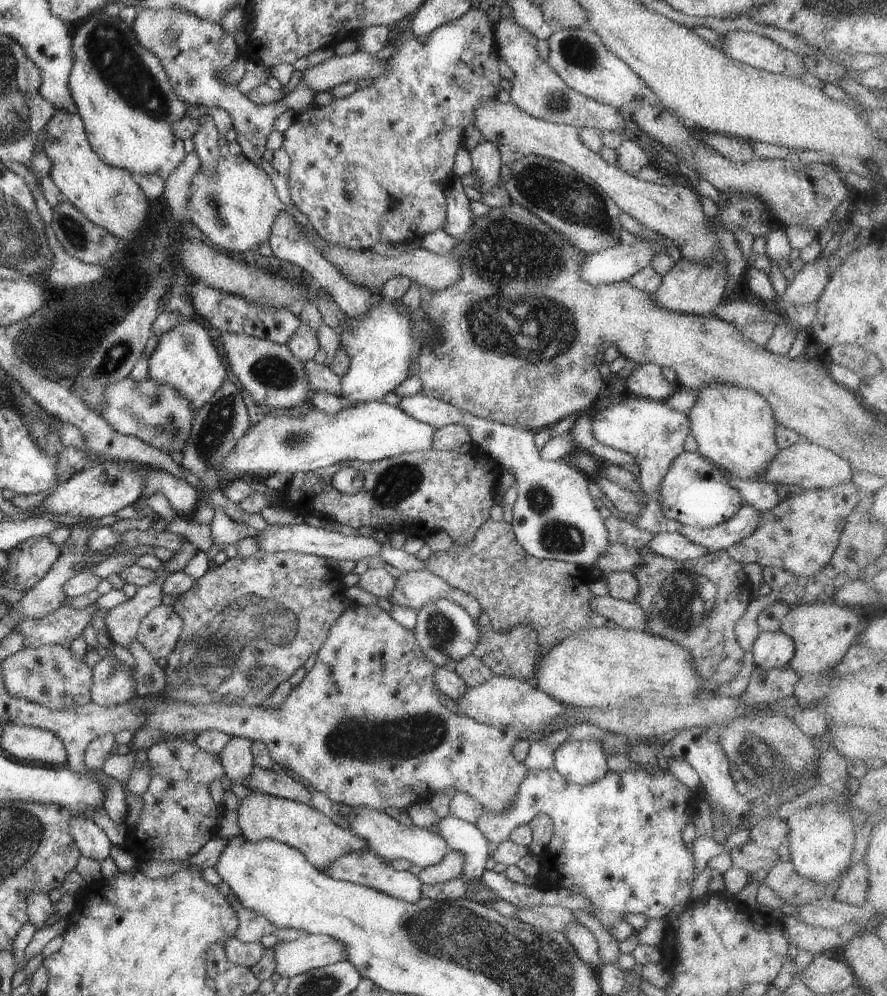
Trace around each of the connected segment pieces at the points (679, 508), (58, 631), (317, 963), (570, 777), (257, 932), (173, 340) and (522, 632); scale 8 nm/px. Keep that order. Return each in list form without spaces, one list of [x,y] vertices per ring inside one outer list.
[[[682,451],[668,467],[658,488],[660,508],[666,518],[699,529],[712,528],[734,516],[743,505],[740,492],[730,486],[726,473],[698,452]]]
[[[96,603],[80,610],[62,605],[44,618],[24,618],[16,624],[15,630],[24,634],[24,647],[71,646],[72,640],[92,624],[94,614],[100,609]]]
[[[308,933],[308,936],[288,942],[281,940],[272,950],[275,952],[275,972],[286,978],[348,958],[346,946],[340,940],[320,933]]]
[[[592,739],[562,742],[553,768],[568,782],[578,784],[592,784],[609,770],[606,752]]]
[[[220,882],[218,890],[224,896],[226,904],[233,908],[238,920],[240,920],[235,936],[240,942],[253,943],[260,941],[262,937],[269,936],[278,929],[276,926],[270,927],[268,919],[260,916],[258,912],[252,912],[242,906],[238,897],[226,882]]]
[[[193,318],[181,319],[170,332],[166,332],[149,359],[148,378],[156,384],[168,384],[174,386],[188,402],[192,402],[192,410],[196,413],[202,406],[218,392],[222,383],[227,378],[228,370],[224,366],[224,360],[212,340],[208,328],[204,326],[204,320]]]
[[[476,622],[478,630],[480,630],[480,642],[476,644],[473,654],[478,656],[482,662],[488,666],[493,676],[500,676],[503,674],[512,674],[512,676],[525,681],[530,681],[532,678],[536,679],[536,664],[538,664],[538,634],[531,626],[512,626],[506,632],[496,632],[491,626],[482,626]]]

